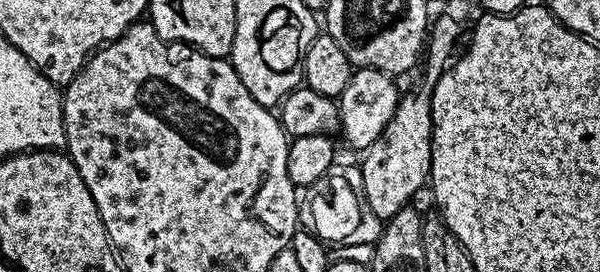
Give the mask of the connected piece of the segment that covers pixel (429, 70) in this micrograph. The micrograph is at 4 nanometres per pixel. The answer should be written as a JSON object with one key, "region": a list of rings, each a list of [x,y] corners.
{"region":[[[437,18],[433,19],[429,27],[428,41],[424,47],[427,86],[410,90],[407,94],[405,91],[399,97],[392,120],[388,120],[384,132],[380,132],[380,136],[376,136],[373,144],[364,151],[363,158],[366,159],[360,162],[366,203],[368,208],[372,208],[374,215],[383,220],[396,216],[396,212],[411,205],[410,197],[421,186],[427,185],[430,176],[430,136],[434,132],[430,115],[430,91],[438,83],[446,67],[453,63],[464,38],[464,30],[462,34],[462,26],[456,19]]]}

